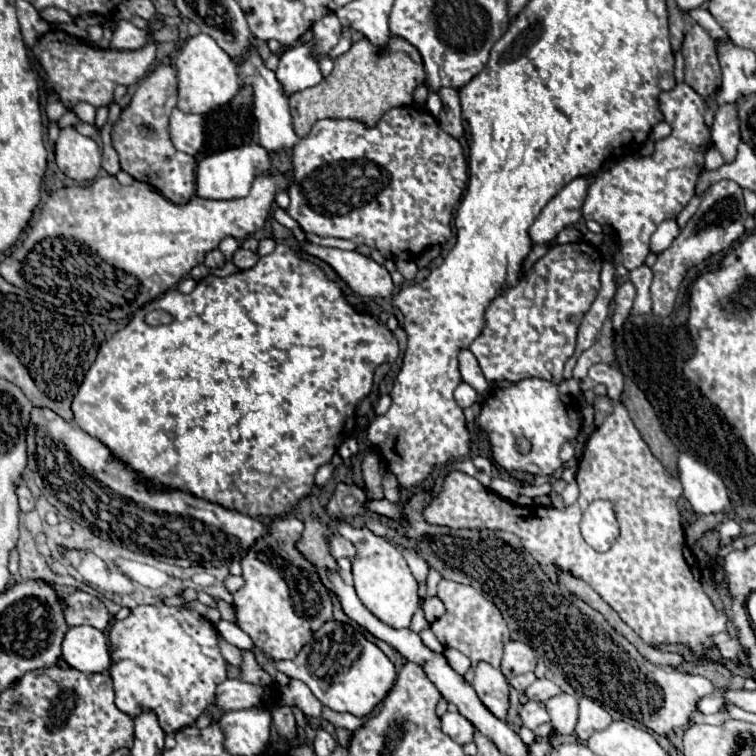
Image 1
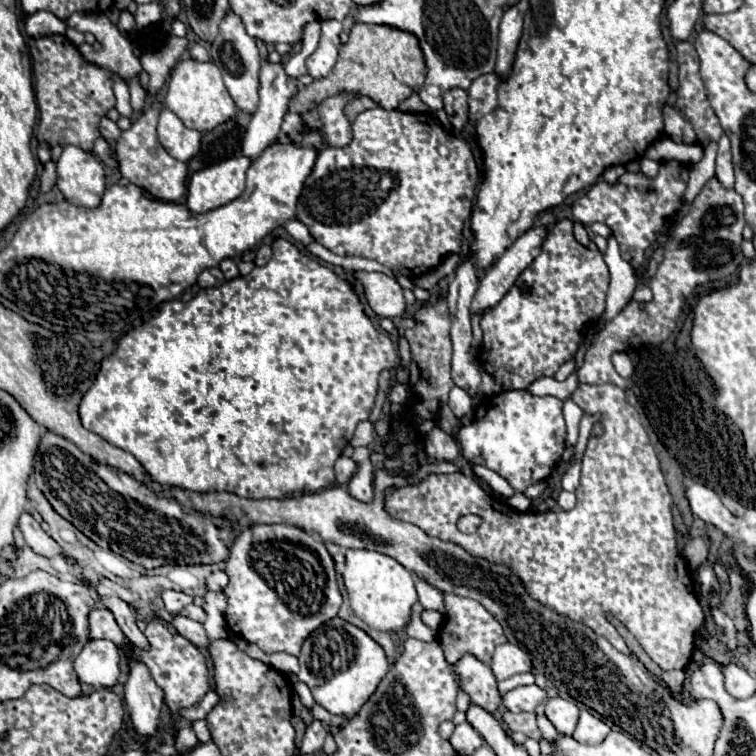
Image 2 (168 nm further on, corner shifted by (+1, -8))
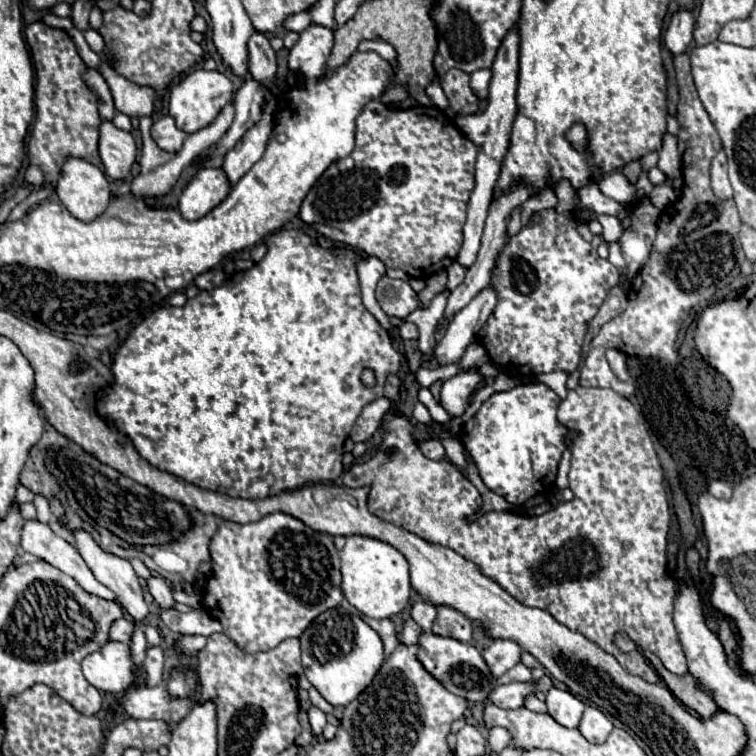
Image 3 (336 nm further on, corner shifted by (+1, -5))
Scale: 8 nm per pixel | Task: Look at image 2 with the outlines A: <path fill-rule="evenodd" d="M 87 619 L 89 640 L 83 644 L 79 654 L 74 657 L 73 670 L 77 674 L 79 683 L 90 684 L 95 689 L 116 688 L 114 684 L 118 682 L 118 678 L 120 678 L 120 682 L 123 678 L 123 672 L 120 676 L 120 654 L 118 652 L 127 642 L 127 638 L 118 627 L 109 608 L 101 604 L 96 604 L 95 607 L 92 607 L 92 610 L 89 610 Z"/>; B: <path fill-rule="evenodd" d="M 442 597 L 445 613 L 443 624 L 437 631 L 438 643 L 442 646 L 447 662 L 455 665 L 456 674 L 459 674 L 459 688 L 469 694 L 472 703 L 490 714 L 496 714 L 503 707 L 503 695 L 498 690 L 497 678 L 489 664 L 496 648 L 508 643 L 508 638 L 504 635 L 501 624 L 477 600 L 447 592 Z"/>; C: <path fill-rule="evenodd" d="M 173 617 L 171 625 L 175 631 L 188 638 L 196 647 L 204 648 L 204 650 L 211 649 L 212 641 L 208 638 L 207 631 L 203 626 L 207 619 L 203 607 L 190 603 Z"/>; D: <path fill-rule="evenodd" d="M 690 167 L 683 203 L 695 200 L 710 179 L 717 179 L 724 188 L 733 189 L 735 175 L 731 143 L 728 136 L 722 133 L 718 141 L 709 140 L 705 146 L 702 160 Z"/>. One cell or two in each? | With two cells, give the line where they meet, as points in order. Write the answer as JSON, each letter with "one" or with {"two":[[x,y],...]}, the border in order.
{"A":{"two":[[89,639],[94,637],[111,640],[120,648]]},"B":{"two":[[455,664],[464,655],[469,654],[488,665]]},"C":{"two":[[179,613],[199,621],[202,625]]},"D":{"two":[[717,141],[714,158],[715,178]]}}

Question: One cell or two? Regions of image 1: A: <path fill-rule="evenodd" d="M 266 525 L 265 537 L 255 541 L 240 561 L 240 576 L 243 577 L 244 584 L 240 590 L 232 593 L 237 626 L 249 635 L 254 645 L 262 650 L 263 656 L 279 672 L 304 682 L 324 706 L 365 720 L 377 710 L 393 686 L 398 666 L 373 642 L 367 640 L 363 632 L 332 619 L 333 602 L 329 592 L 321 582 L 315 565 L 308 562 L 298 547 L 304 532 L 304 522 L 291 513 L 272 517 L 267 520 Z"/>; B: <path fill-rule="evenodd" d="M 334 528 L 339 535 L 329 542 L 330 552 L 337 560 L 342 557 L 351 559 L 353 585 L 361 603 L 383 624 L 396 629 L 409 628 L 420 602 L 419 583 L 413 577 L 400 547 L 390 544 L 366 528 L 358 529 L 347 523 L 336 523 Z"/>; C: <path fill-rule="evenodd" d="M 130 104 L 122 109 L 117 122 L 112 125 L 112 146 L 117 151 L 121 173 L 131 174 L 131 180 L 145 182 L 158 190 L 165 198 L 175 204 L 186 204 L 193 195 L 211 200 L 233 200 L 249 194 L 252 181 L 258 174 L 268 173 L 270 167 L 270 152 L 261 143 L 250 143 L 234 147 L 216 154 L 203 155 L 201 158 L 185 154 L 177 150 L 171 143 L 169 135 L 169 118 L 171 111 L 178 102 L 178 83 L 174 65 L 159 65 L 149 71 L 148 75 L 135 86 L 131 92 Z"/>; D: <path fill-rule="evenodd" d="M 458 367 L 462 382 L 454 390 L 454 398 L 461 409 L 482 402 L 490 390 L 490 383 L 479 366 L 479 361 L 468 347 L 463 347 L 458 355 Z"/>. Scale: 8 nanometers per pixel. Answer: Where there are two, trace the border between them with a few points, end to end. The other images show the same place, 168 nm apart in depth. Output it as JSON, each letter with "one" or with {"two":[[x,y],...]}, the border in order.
{"A":{"two":[[331,619],[320,627],[294,657],[277,660],[264,651],[262,652]]},"B":{"two":[[339,535],[342,535],[354,547],[355,553],[352,559]]},"C":{"two":[[198,160],[194,174],[195,194]]},"D":{"two":[[462,382],[465,381],[472,387],[479,401]]}}

